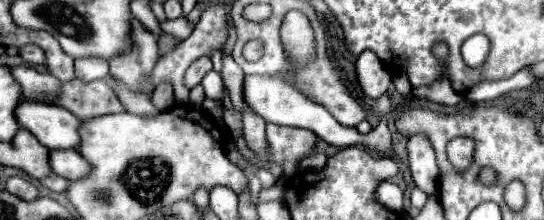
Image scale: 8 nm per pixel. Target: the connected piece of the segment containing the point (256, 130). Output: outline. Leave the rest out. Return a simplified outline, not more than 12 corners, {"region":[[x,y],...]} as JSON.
{"region":[[242,111],[242,131],[250,149],[266,147],[266,121]]}

